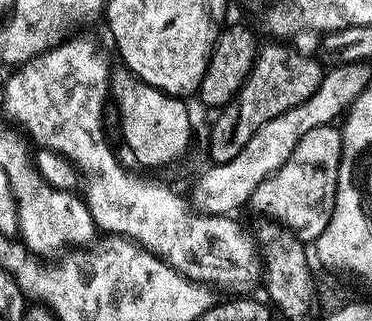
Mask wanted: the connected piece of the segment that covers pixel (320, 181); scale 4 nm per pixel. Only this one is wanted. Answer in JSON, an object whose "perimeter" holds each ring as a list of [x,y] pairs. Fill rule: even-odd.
{"perimeter":[[[335,125],[319,126],[310,128],[298,144],[294,144],[294,152],[282,164],[279,170],[266,176],[254,188],[250,199],[250,207],[256,214],[265,214],[269,223],[281,228],[287,227],[304,244],[315,243],[316,237],[320,235],[328,223],[332,214],[333,204],[336,202],[336,177],[340,167],[340,130]]]}

